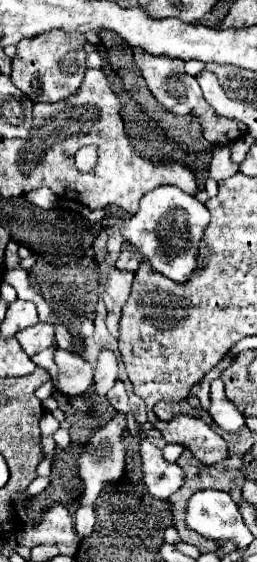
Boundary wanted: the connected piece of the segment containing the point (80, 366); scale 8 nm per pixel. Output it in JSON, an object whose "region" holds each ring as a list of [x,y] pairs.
{"region":[[[56,351],[56,365],[58,365],[58,389],[64,395],[84,395],[90,393],[94,385],[94,369],[88,361],[78,357],[70,351]]]}

